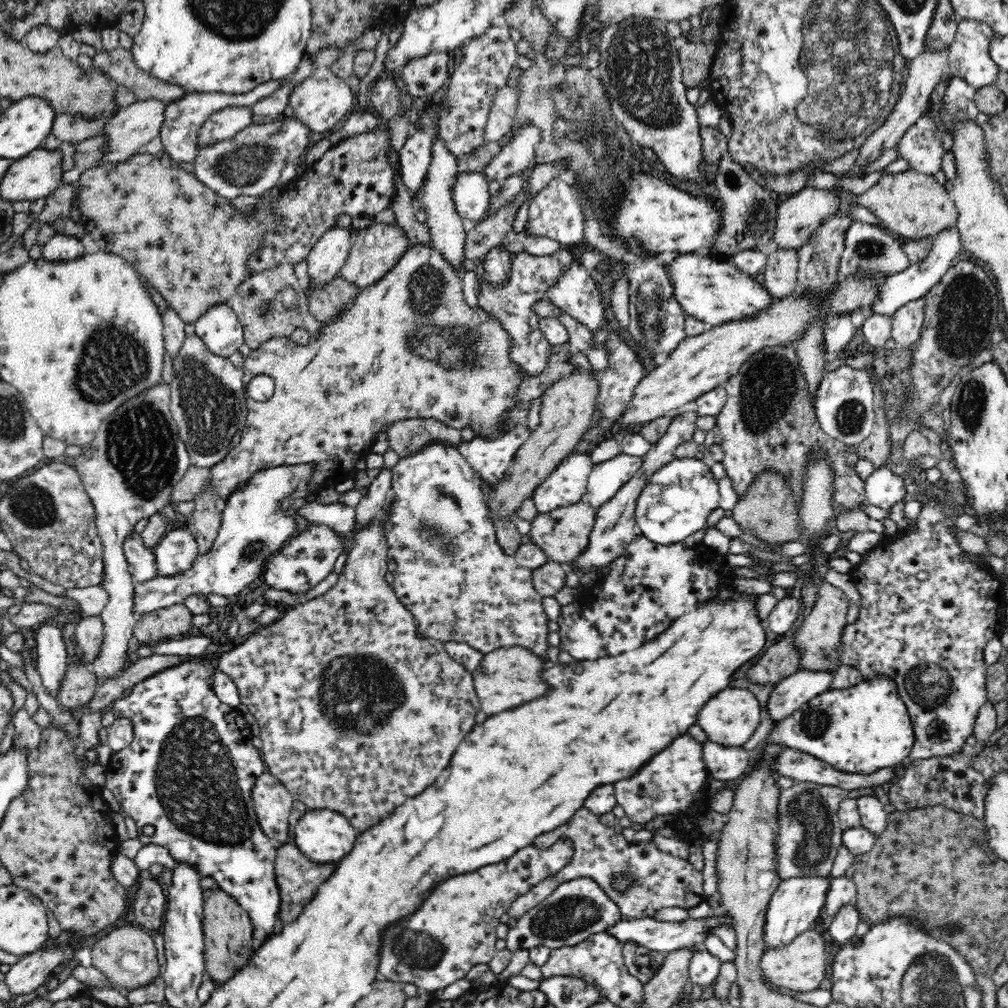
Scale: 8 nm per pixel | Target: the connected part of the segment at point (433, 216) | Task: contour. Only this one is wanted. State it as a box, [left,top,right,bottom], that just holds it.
[413,132,468,275]

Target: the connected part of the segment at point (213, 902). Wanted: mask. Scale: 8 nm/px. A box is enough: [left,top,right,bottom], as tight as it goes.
[202,887,252,984]

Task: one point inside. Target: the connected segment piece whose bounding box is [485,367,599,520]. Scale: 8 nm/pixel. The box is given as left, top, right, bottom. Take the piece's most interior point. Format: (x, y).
(567, 406)

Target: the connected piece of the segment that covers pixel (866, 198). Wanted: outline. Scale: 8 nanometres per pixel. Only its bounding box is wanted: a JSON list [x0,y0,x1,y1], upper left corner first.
[854,169,958,238]

